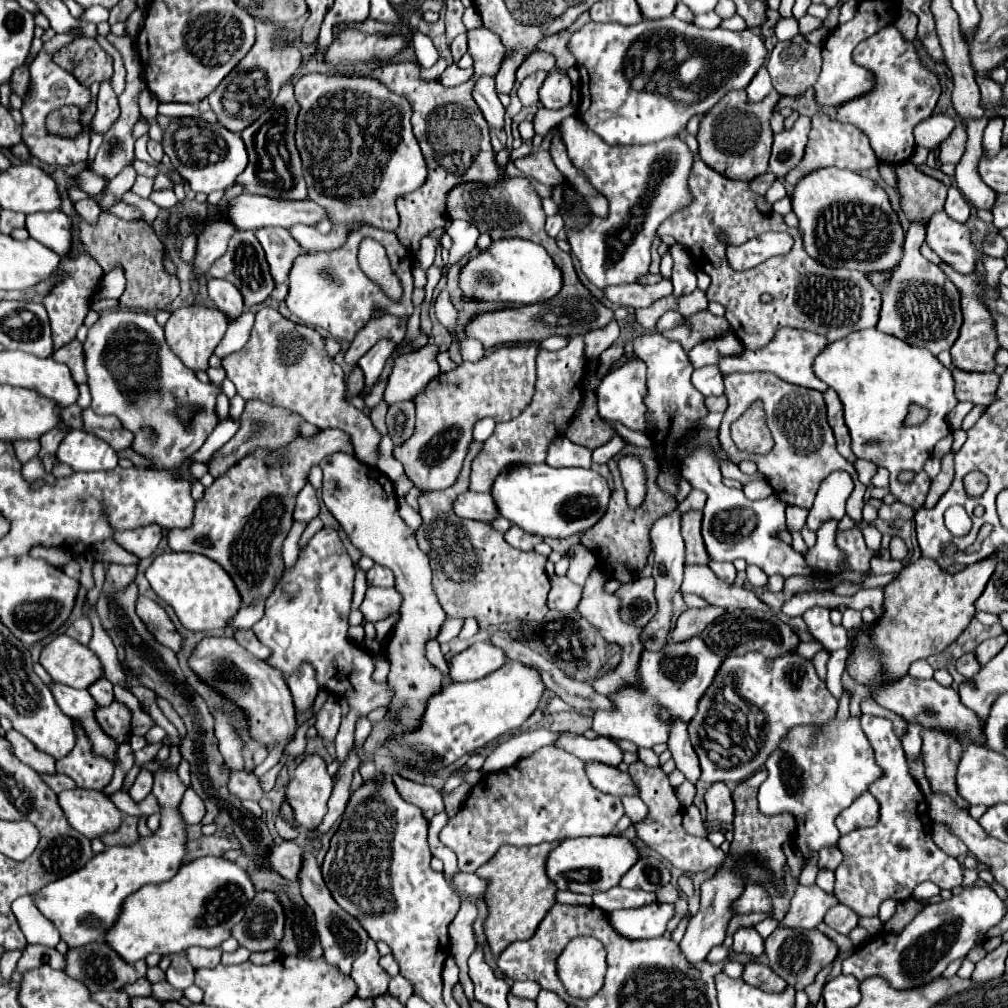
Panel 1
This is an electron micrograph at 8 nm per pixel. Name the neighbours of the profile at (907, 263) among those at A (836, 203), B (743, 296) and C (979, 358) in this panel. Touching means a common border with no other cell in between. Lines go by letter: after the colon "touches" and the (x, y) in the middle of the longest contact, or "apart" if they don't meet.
A: touches (902, 253)
B: touches (880, 305)
C: touches (959, 302)

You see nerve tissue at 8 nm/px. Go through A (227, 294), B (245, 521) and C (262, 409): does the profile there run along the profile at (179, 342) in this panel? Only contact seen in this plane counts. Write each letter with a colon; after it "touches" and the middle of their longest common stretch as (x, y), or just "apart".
A: touches (221, 311)
B: apart
C: apart

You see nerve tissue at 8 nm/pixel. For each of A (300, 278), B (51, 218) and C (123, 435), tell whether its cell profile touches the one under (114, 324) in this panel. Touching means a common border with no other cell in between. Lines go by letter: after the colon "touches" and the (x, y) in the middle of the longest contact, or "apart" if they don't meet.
A: apart
B: apart
C: touches (118, 420)

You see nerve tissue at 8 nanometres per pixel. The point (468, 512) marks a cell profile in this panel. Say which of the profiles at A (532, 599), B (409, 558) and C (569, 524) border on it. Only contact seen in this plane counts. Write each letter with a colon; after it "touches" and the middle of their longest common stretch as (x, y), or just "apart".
A: touches (461, 516)
B: apart
C: touches (495, 503)

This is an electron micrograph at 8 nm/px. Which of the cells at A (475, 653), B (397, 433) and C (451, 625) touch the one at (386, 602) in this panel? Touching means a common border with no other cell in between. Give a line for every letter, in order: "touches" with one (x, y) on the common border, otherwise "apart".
A: apart
B: apart
C: apart

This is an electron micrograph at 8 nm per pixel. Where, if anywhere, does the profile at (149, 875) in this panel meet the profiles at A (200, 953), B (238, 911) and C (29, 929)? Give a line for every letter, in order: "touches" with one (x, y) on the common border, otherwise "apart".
A: apart
B: touches (137, 890)
C: touches (46, 916)

